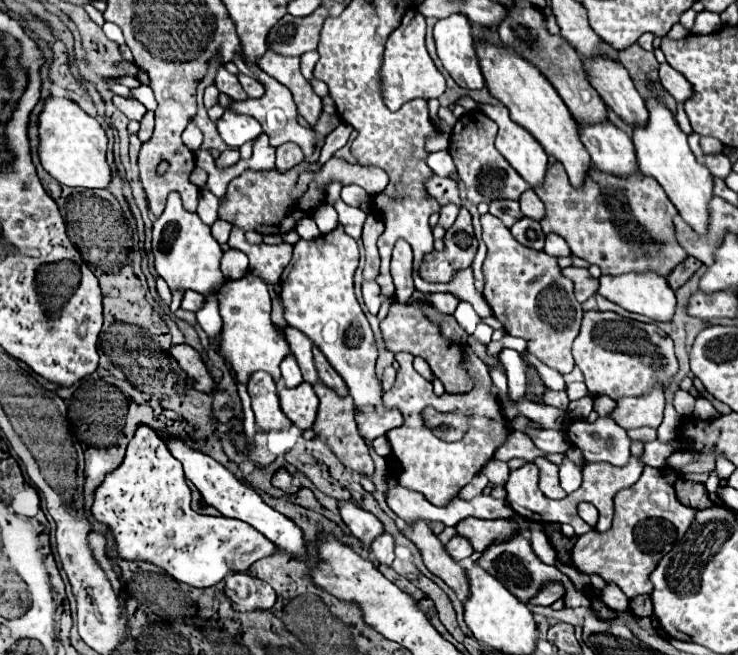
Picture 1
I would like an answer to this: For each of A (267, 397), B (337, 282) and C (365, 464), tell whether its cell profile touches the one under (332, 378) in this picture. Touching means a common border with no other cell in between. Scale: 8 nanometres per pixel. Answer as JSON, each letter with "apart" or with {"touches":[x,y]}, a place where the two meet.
{"A":"apart","B":{"touches":[332,367]},"C":{"touches":[332,388]}}

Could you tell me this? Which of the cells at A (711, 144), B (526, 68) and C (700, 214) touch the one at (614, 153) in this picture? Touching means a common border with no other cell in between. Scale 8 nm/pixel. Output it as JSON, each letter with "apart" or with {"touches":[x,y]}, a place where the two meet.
{"A":"apart","B":{"touches":[584,145]},"C":{"touches":[634,153]}}

